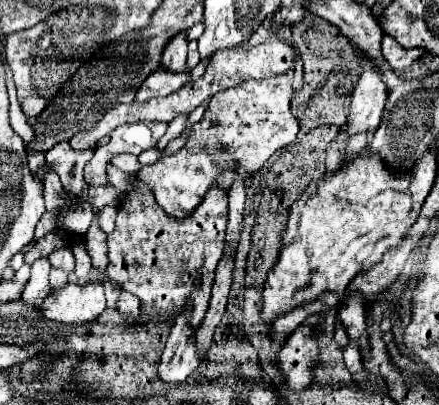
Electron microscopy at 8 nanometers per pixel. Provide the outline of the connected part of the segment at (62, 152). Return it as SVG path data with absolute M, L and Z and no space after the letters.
M62 141L47 151L47 163L59 175L63 189L71 201L87 201L87 185L83 179L83 167L91 161L95 151L73 151L67 141Z

